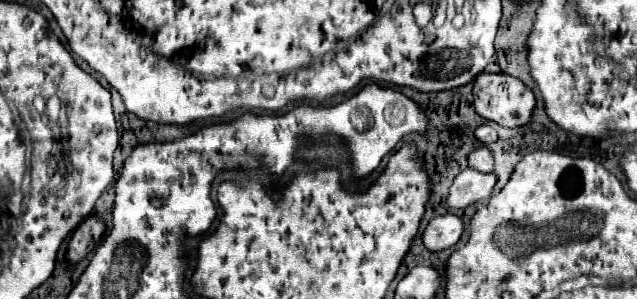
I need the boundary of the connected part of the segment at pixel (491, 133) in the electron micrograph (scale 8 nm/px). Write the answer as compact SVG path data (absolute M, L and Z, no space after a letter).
M490 125L478 127L478 129L474 131L474 135L476 135L476 139L478 139L482 145L492 145L492 143L498 141L498 133L496 133L494 127L490 127Z

